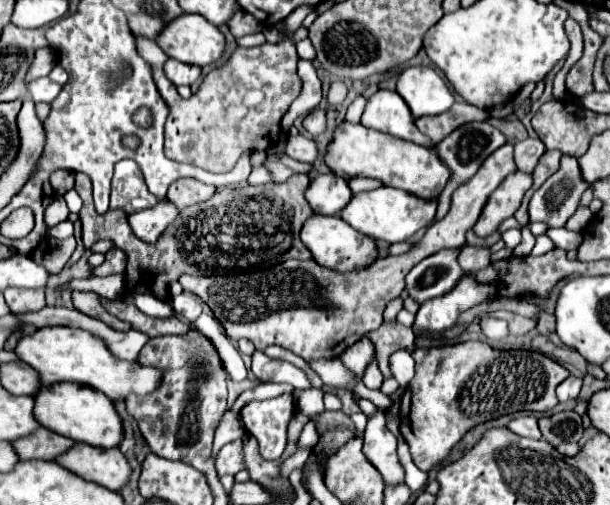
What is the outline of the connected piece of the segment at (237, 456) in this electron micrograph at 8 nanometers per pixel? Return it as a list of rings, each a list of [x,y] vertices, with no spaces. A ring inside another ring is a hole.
[[[236,439],[224,445],[216,457],[216,471],[218,475],[236,475],[244,469],[244,453],[242,453],[242,439]]]

